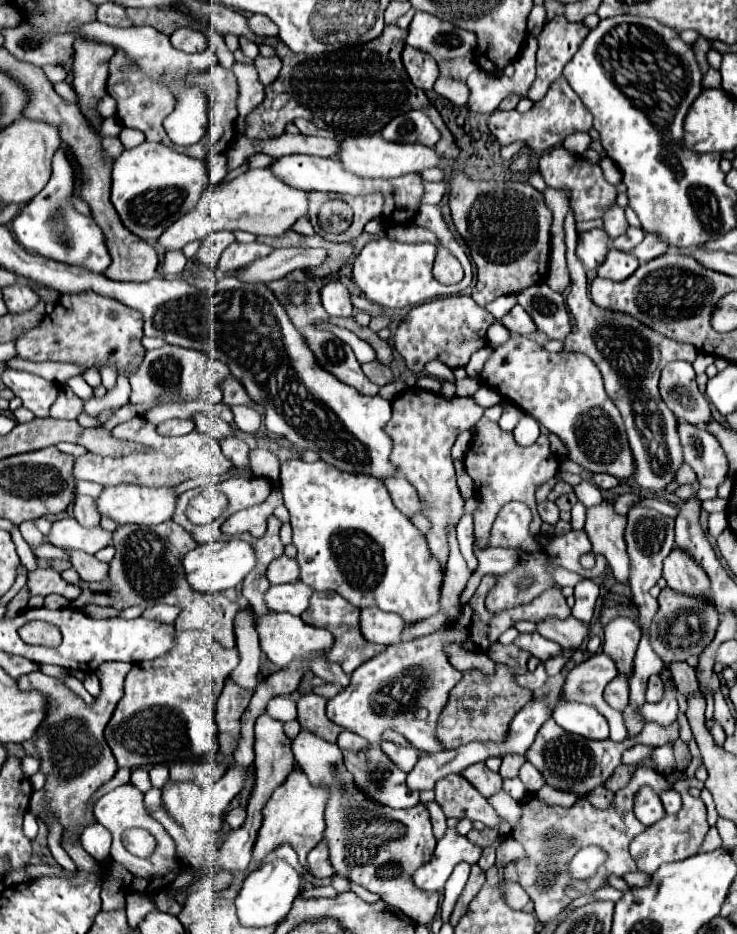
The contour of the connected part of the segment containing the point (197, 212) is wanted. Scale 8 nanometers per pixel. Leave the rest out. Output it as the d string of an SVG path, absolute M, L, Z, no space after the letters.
M252 169L232 181L210 185L198 205L178 219L162 237L158 245L164 249L182 249L190 241L204 241L214 231L248 231L254 235L284 235L298 217L308 215L308 195L302 189L288 187L268 169Z

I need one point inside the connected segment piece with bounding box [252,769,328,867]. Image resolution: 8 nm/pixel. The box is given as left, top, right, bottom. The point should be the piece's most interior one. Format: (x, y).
(295, 813)

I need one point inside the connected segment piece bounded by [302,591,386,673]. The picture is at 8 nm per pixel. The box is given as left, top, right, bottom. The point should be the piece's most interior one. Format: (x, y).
(328, 610)

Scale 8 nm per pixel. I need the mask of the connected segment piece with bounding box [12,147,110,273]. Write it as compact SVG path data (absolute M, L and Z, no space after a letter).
M60 147L56 149L52 159L52 177L48 185L14 217L12 233L18 239L18 243L32 253L44 255L48 259L66 265L78 265L94 273L104 273L104 269L110 265L110 255L104 243L102 229L96 225L92 217L86 217L72 207L72 197L74 197L74 167L66 151L62 151Z

